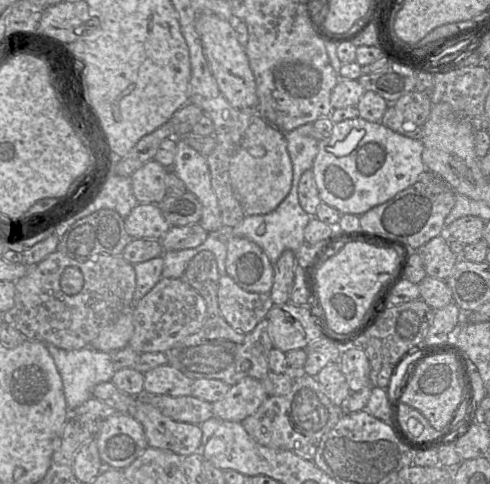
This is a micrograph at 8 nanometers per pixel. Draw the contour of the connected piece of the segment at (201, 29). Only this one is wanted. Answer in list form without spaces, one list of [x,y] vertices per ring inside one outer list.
[[[201,14],[196,21],[196,30],[212,75],[224,98],[234,108],[255,109],[257,112],[258,97],[255,78],[245,47],[237,40],[234,21],[222,20],[214,14]]]

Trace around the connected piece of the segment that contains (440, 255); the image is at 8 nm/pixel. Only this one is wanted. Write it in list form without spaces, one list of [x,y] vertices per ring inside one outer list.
[[[444,229],[440,235],[432,238],[425,245],[423,245],[421,249],[414,251],[420,252],[426,274],[441,280],[446,280],[449,277],[452,269],[458,261],[458,256],[451,251],[449,245],[446,242]]]

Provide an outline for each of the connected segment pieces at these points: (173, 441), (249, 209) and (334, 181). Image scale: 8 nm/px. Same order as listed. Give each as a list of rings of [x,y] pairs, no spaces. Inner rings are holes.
[[[112,381],[97,384],[92,391],[92,397],[101,400],[115,408],[121,414],[127,414],[141,423],[147,439],[148,446],[163,450],[170,450],[182,457],[196,452],[201,444],[202,430],[198,424],[177,422],[164,416],[157,408],[143,402],[136,396],[120,391]]]
[[[255,114],[231,157],[229,177],[245,215],[265,215],[275,210],[292,185],[292,162],[284,133]]]
[[[357,117],[334,123],[331,135],[318,141],[318,153],[313,162],[312,171],[319,196],[322,202],[336,208],[341,214],[360,216],[392,199],[418,180],[426,170],[422,161],[423,149],[422,140],[401,135],[380,122],[369,122]]]

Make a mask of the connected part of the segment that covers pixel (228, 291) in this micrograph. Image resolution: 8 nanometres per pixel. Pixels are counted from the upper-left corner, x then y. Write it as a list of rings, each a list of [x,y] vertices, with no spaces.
[[[228,274],[219,278],[217,300],[226,322],[242,333],[251,332],[274,306],[269,294],[246,291]]]

